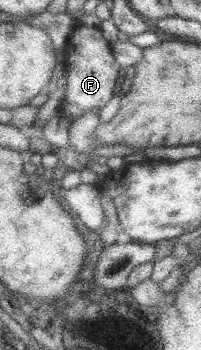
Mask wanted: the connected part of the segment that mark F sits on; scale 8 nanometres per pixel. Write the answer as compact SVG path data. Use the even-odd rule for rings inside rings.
M77 25L68 39L65 52L73 62L69 69L66 92L61 104L61 112L70 120L76 120L88 110L100 110L114 96L119 64L114 58L109 43L103 32L97 27L82 27Z

